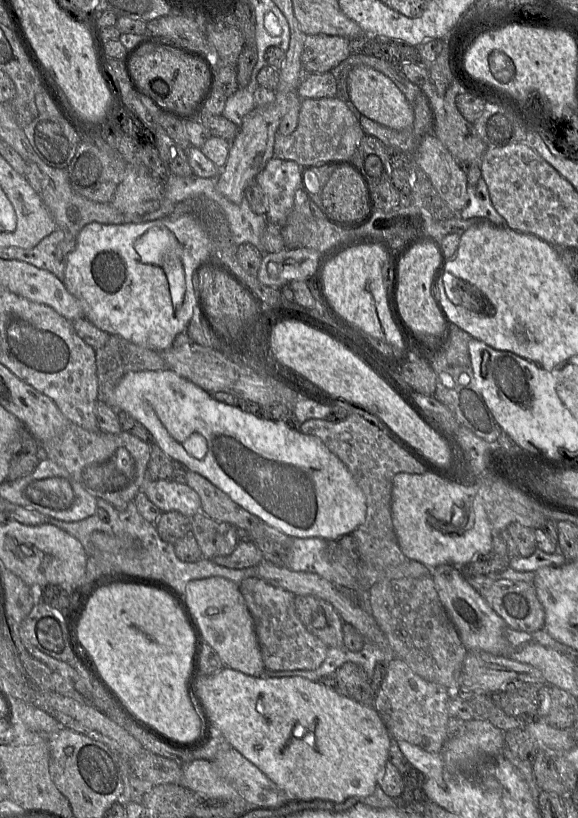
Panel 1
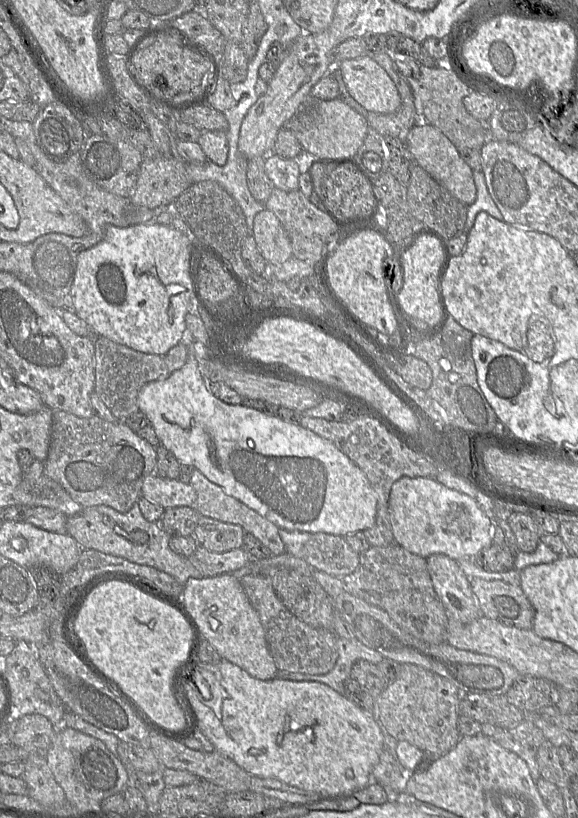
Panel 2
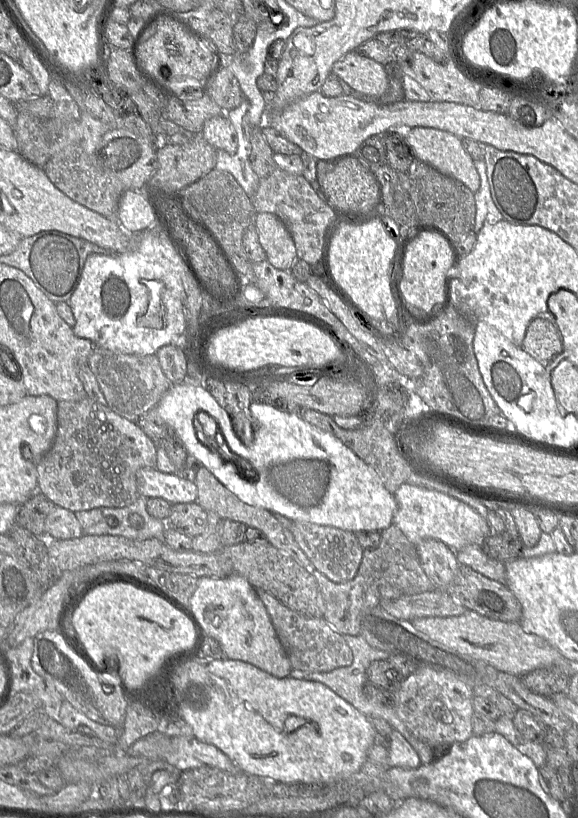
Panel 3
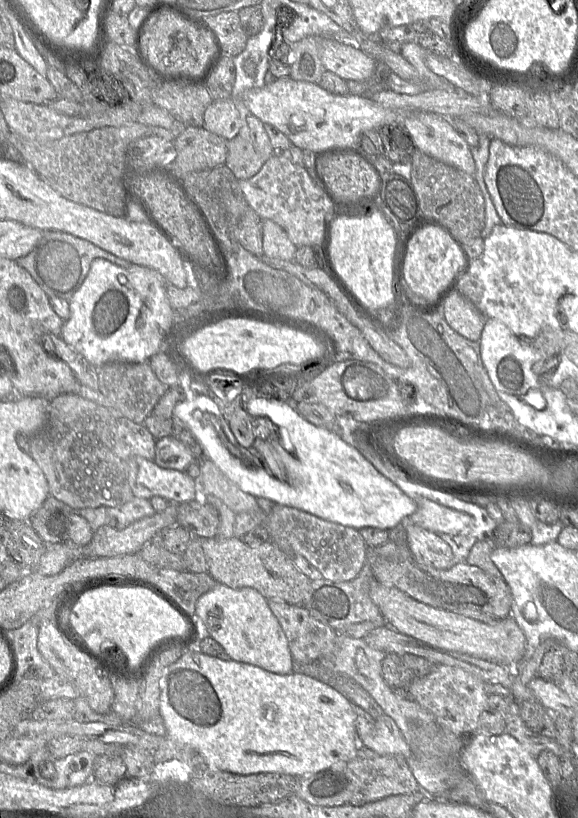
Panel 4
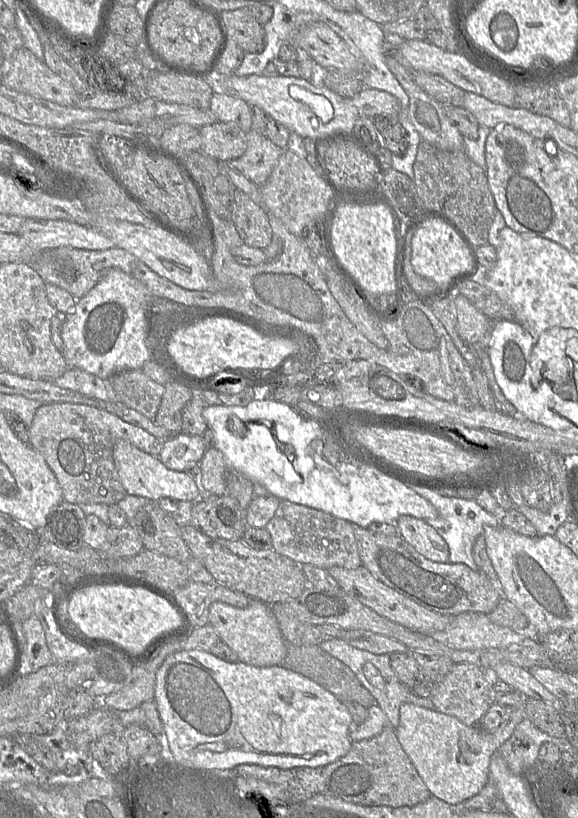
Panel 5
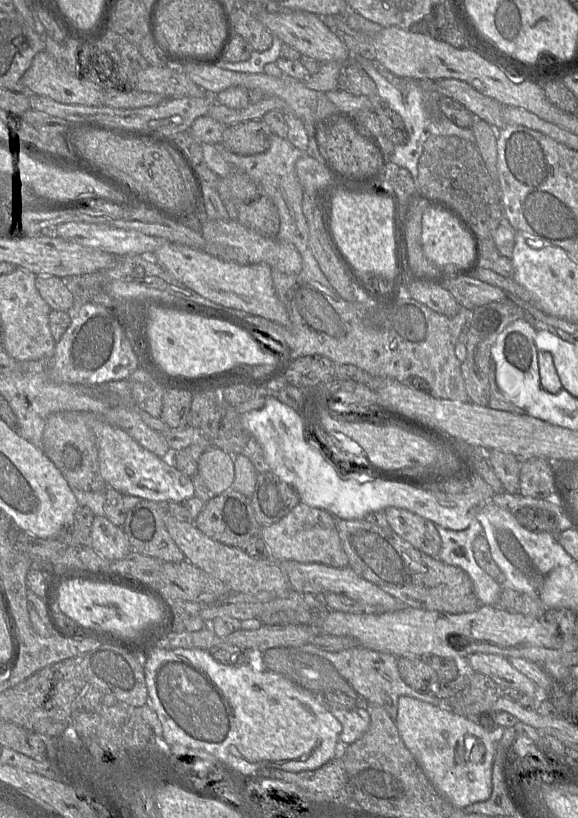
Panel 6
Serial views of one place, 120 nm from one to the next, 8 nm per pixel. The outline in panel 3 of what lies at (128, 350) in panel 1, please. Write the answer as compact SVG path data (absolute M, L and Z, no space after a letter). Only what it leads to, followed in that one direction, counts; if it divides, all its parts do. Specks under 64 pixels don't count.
M93 346L88 365L95 375L107 406L129 421L136 421L143 413L156 407L171 388L171 382L163 373L156 354L148 356L121 354Z

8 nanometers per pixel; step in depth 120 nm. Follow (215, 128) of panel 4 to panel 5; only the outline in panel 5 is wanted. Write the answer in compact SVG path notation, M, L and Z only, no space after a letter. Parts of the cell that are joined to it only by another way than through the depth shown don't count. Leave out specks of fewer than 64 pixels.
M214 92L209 110L218 122L237 124L245 133L252 130L250 106L242 99L223 92Z

